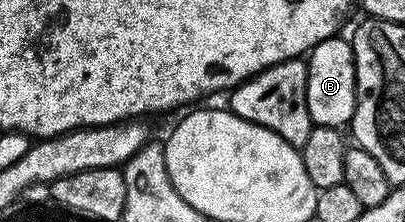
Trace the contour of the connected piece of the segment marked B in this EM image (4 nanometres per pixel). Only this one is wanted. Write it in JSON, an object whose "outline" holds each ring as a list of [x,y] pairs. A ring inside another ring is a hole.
{"outline":[[[338,34],[319,42],[307,54],[307,110],[314,125],[344,129],[355,114],[357,75],[352,43]]]}

